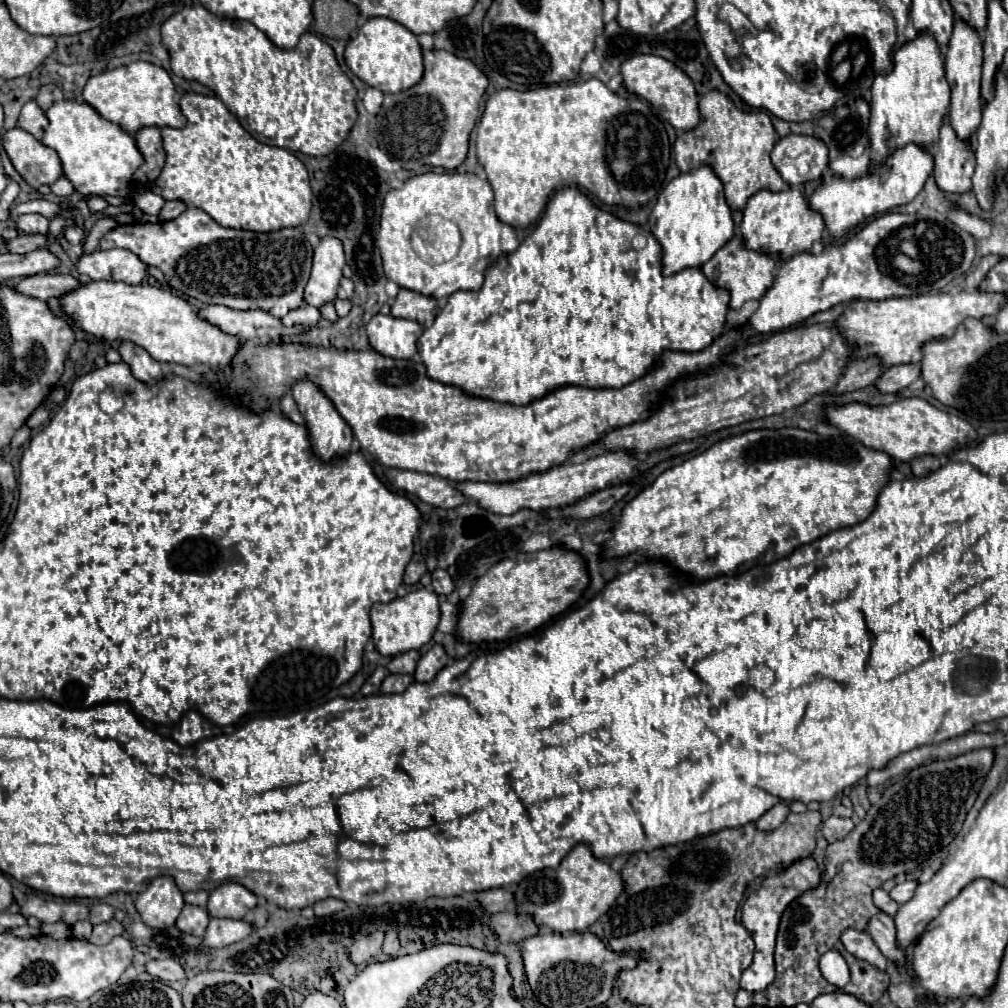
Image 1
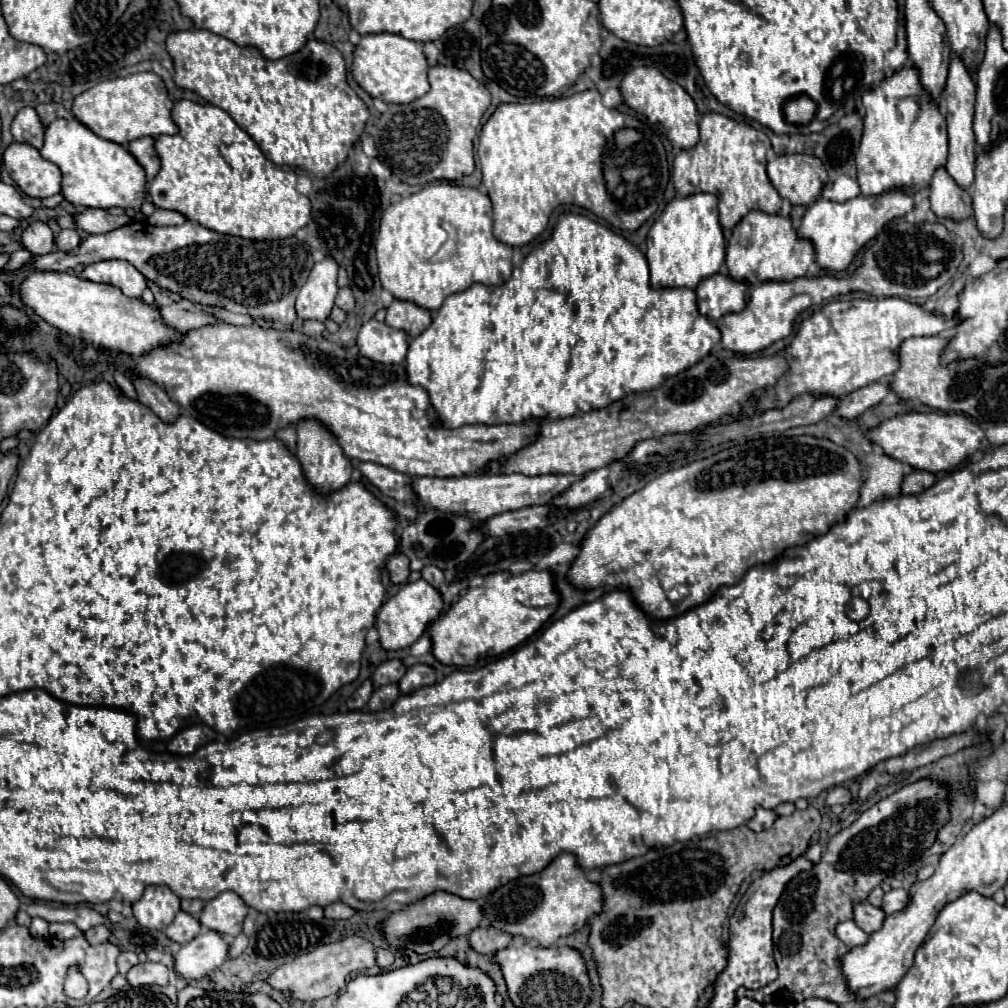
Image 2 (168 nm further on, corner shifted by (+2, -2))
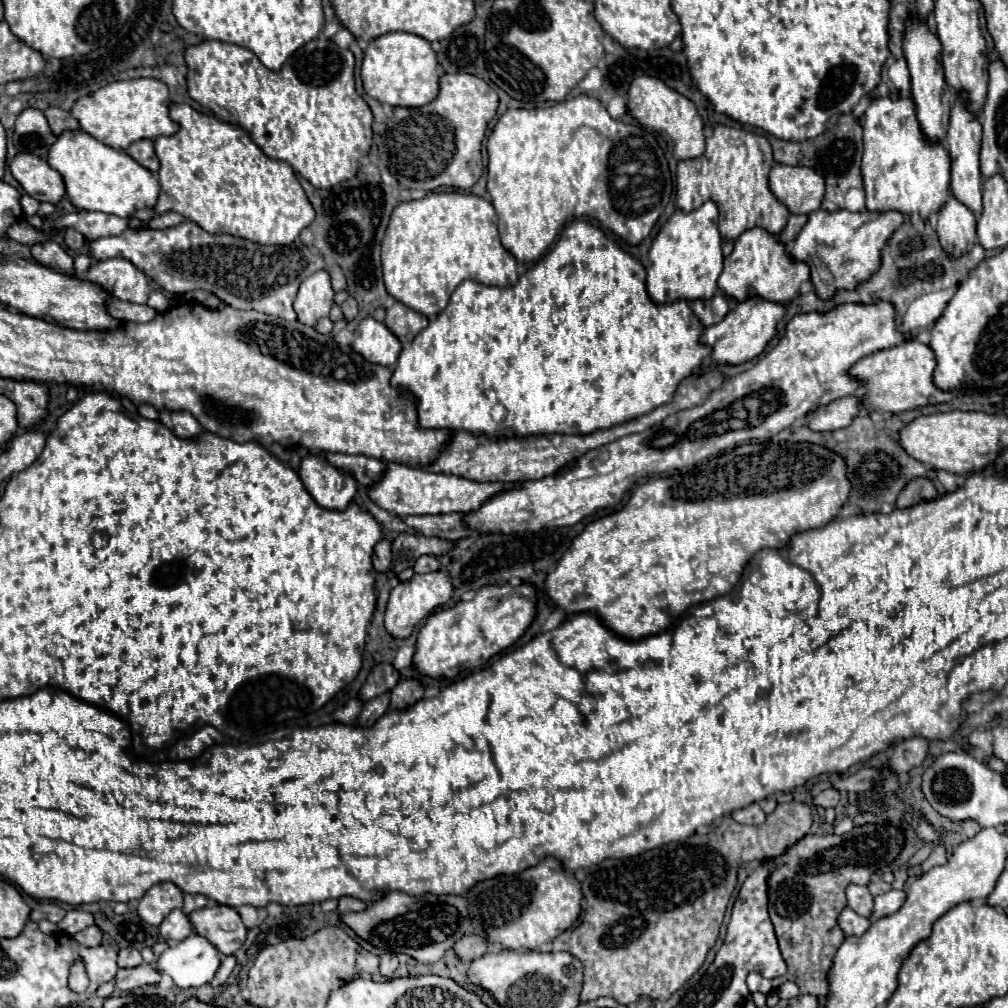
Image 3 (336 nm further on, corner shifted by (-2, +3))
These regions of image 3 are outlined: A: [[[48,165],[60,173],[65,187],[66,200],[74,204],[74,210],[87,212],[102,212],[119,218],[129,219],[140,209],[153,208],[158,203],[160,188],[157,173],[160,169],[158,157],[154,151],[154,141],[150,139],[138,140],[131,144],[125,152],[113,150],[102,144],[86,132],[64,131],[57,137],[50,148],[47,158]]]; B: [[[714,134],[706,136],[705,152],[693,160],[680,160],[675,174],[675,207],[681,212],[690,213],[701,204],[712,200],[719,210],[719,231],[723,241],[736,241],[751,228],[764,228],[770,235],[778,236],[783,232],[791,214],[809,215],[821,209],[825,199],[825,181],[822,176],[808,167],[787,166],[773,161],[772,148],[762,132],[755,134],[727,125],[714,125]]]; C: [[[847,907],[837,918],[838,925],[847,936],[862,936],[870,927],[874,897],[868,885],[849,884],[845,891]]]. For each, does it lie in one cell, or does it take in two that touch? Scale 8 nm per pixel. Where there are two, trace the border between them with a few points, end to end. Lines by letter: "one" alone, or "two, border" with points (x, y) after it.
A: two, border (124, 152), (140, 164), (156, 175)
B: two, border (774, 162), (768, 172), (767, 184), (771, 193), (790, 215)
C: two, border (847, 907), (851, 907), (860, 915), (870, 919)

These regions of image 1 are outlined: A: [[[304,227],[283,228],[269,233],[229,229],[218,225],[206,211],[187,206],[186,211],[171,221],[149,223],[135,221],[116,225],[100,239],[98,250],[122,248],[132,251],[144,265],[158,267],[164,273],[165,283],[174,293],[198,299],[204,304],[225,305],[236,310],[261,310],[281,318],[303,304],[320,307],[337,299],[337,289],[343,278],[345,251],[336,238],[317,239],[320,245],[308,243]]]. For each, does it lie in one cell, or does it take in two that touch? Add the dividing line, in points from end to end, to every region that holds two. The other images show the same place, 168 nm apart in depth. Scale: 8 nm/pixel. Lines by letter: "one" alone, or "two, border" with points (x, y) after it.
A: two, border (314, 245), (309, 276), (302, 292), (302, 300), (304, 302)

